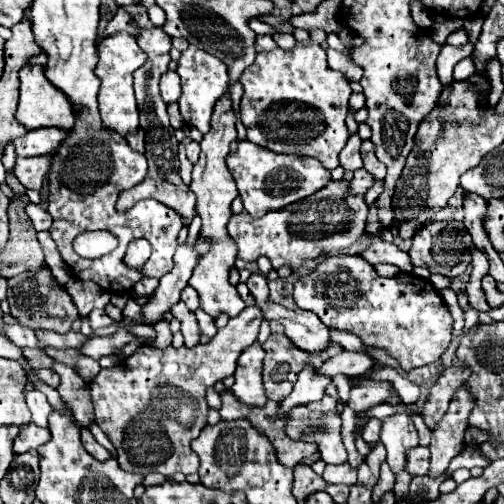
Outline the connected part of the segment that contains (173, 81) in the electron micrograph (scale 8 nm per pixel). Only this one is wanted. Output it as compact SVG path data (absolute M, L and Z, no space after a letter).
M168 70L160 80L160 92L164 102L176 102L180 98L180 76L172 70Z

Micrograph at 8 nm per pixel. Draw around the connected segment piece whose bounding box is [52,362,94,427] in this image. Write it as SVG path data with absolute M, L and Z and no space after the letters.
M55 363L52 370L60 376L57 390L62 400L69 406L77 422L89 427L94 423L94 407L88 384L72 368L62 363Z

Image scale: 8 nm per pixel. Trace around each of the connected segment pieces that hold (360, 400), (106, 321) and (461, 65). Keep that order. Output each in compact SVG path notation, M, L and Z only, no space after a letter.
M362 382L360 386L354 386L350 390L350 396L348 396L346 404L354 412L368 410L372 406L382 404L390 396L390 388L392 388L390 382Z
M92 310L88 320L90 320L92 328L102 328L102 326L110 326L112 324L112 320L106 316L104 310Z
M472 58L460 60L460 62L454 66L454 80L458 80L458 82L468 80L472 74L474 74L474 62L472 62Z

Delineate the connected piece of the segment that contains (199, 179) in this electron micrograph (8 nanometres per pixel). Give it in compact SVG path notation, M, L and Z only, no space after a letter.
M224 94L214 108L212 128L200 142L202 152L200 152L198 164L194 164L192 182L190 182L190 190L196 194L196 210L198 210L198 216L202 218L202 230L200 230L202 240L196 244L196 252L200 254L200 258L198 258L198 266L194 268L194 274L190 278L190 286L200 294L200 308L206 314L210 314L212 318L218 318L220 314L228 314L230 318L234 318L246 306L242 302L240 294L236 292L236 288L228 282L228 274L230 274L236 254L238 254L236 244L228 238L228 232L226 232L226 224L232 216L230 204L238 196L236 182L234 182L230 170L226 168L226 156L230 152L230 142L236 140L234 124L236 124L236 116L232 112L232 100L230 100L230 94Z

